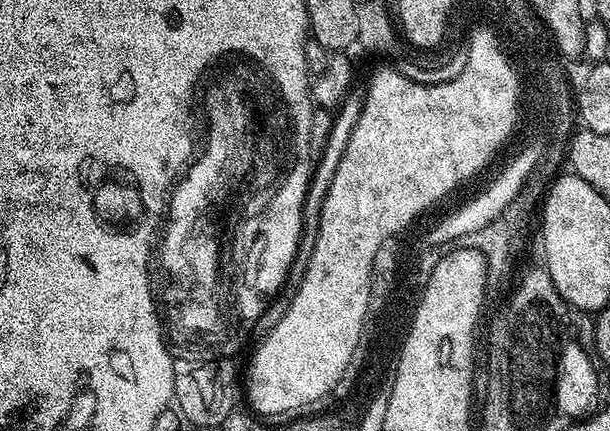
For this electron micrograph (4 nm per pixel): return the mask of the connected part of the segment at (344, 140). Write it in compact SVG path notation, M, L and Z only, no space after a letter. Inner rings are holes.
M356 80L352 82L351 89L347 92L347 97L343 99L338 107L339 115L335 118L335 123L331 126L331 131L327 134L327 143L323 146L323 155L318 155L317 161L313 166L311 183L307 185L305 192L305 200L303 201L303 223L301 224L301 236L297 244L297 252L291 261L291 267L287 269L287 278L283 281L283 288L278 294L274 295L268 301L267 307L261 312L261 316L253 327L253 334L256 339L262 340L267 337L269 332L273 332L273 328L277 328L277 324L281 324L281 316L285 316L285 312L289 308L292 298L299 291L301 280L305 280L305 272L309 272L309 260L313 260L313 248L317 244L317 232L321 224L321 208L325 204L325 196L329 196L329 186L333 184L333 176L337 172L337 164L341 164L341 156L345 152L345 144L349 144L349 136L353 132L353 128L357 124L359 114L363 110L363 99L365 97L365 86L362 81Z

